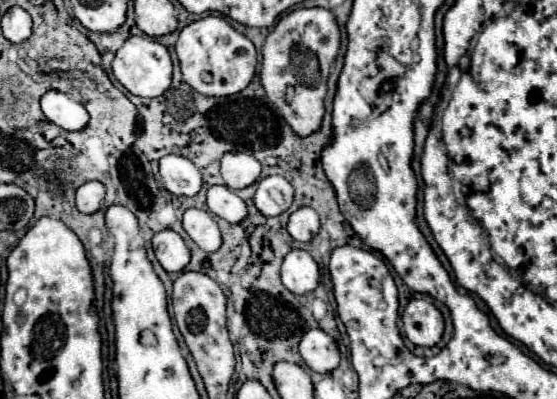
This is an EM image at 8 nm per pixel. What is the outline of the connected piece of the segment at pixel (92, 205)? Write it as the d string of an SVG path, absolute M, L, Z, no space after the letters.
M96 180L86 182L76 190L76 208L84 214L96 212L102 200L104 200L104 184Z

